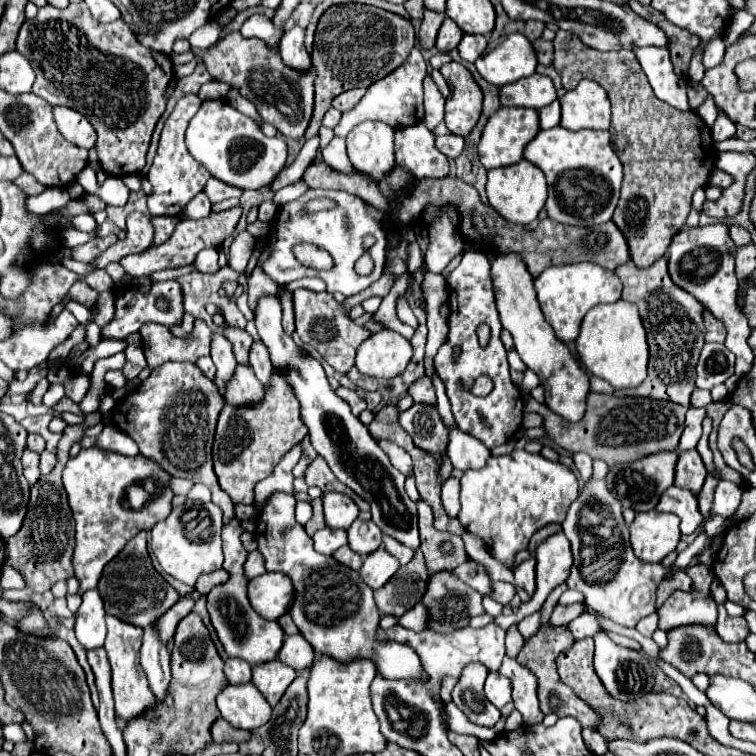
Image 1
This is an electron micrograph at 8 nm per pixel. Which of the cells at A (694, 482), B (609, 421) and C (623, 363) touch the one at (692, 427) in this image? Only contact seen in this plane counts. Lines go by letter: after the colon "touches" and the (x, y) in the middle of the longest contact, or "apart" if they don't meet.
A: touches (686, 449)
B: touches (683, 430)
C: apart

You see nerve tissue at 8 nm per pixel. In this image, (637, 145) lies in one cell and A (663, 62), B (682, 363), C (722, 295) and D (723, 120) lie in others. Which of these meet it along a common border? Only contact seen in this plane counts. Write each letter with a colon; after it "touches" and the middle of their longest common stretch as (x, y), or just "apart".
A: touches (651, 87)
B: touches (647, 266)
C: touches (671, 240)
D: touches (711, 135)

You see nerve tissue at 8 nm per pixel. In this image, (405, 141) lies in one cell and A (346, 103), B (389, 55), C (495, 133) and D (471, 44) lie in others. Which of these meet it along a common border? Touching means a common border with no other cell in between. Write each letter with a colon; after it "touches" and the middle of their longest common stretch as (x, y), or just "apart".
A: apart
B: apart
C: apart
D: apart

